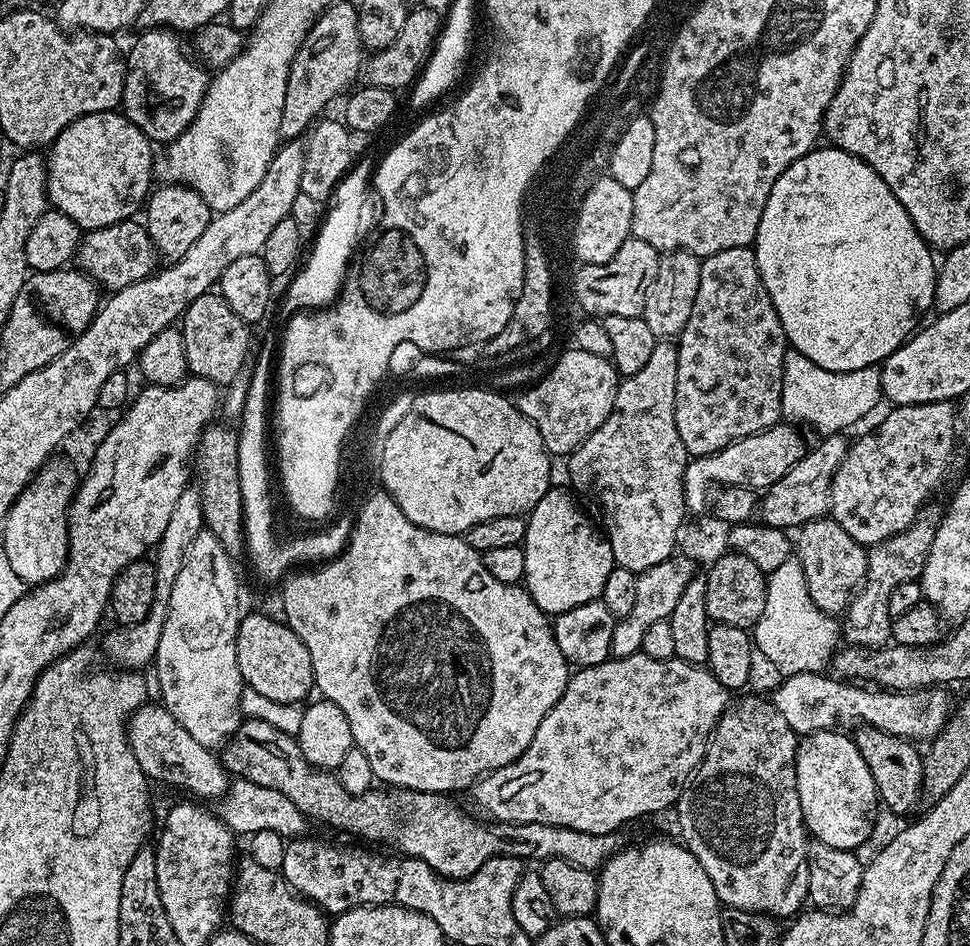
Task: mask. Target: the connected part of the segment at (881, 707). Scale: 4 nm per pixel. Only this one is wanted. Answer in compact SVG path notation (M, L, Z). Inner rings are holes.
M799 672L781 681L776 688L776 693L770 697L771 703L801 737L810 736L814 732L839 729L840 720L869 720L872 724L881 724L884 727L881 729L885 733L899 736L909 742L921 742L920 740L926 739L927 741L935 737L950 716L947 698L942 693L936 692L940 690L872 690L876 692L867 692L866 689L855 688L852 684L839 684L838 681L831 680L828 674L818 672Z

